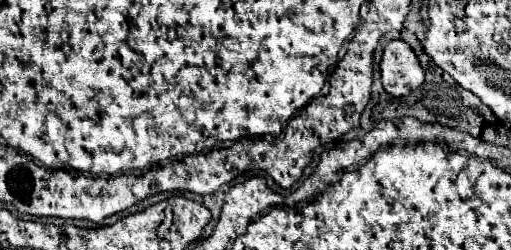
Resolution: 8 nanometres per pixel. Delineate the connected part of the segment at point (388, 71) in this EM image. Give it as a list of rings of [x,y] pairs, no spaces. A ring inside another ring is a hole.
[[[404,40],[388,42],[380,62],[382,84],[392,96],[406,96],[424,82],[424,70]]]

